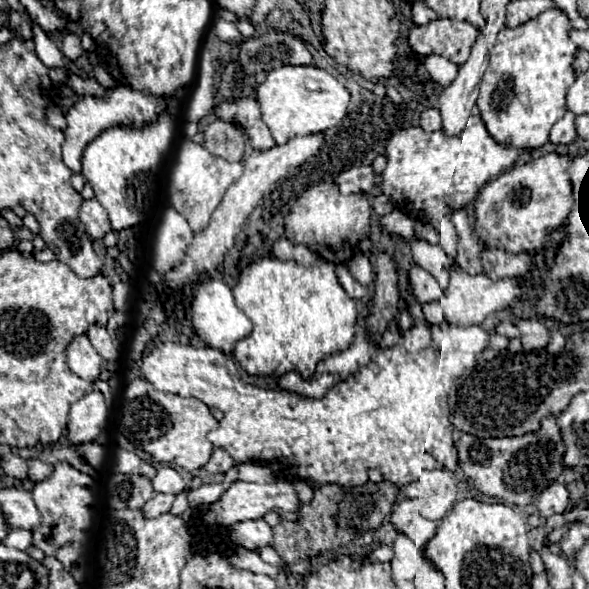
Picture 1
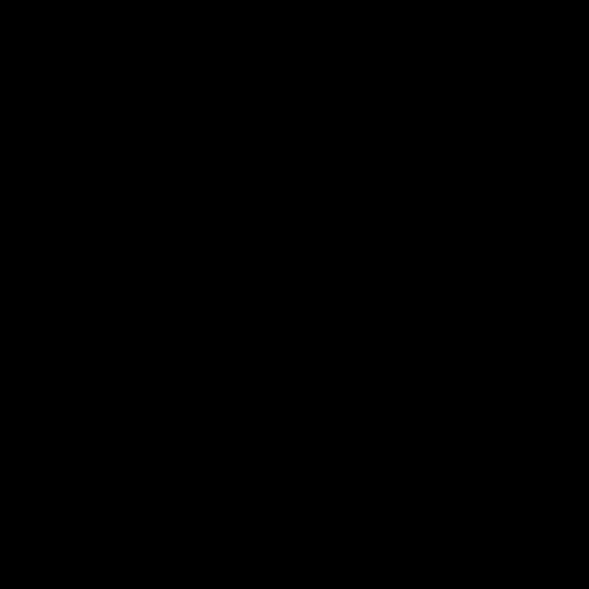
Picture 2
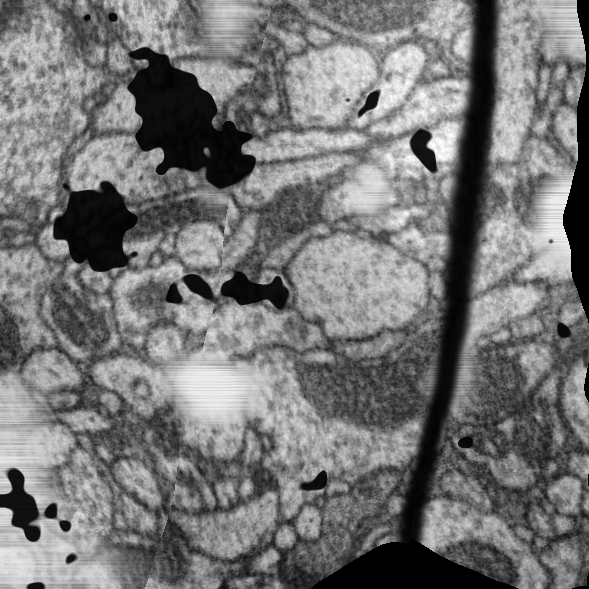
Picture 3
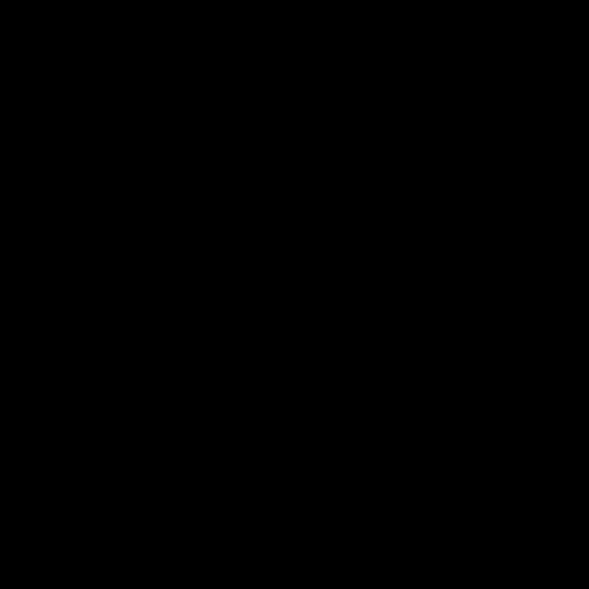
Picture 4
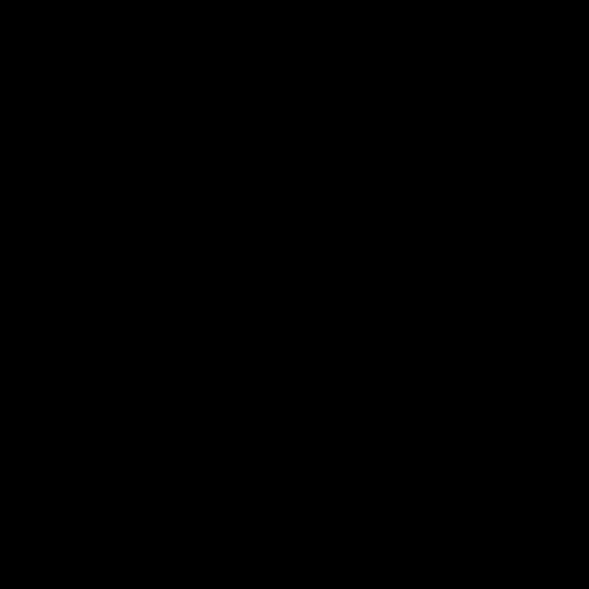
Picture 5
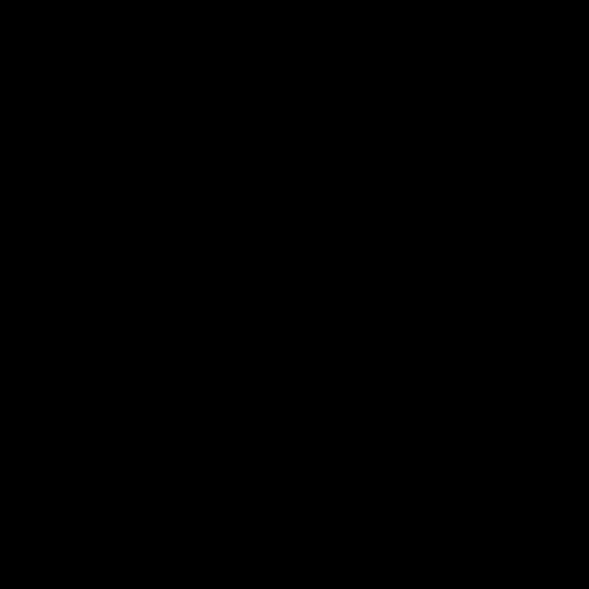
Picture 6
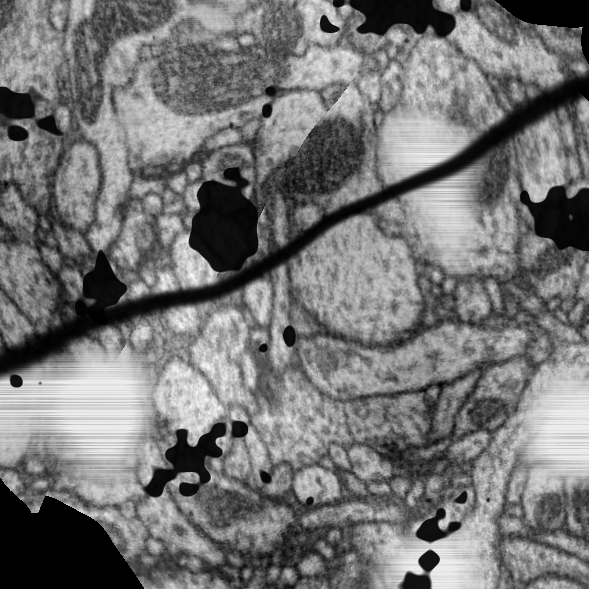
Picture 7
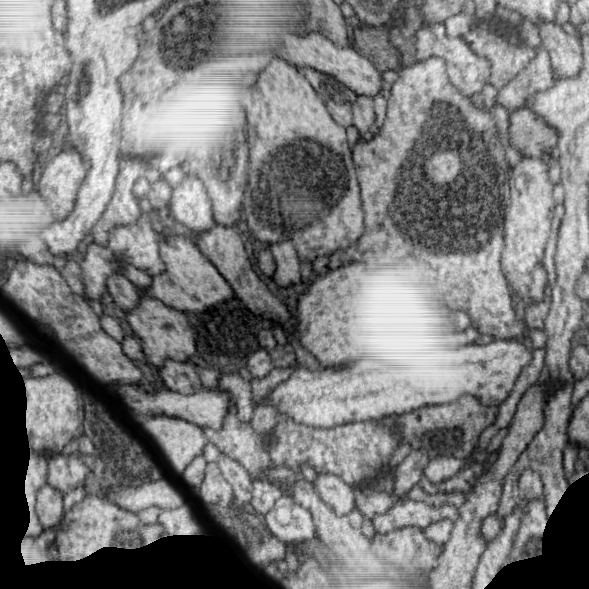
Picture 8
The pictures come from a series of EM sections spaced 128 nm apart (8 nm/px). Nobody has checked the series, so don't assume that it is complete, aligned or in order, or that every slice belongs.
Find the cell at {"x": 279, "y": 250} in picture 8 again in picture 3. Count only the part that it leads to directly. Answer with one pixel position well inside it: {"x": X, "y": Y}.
{"x": 347, "y": 199}

